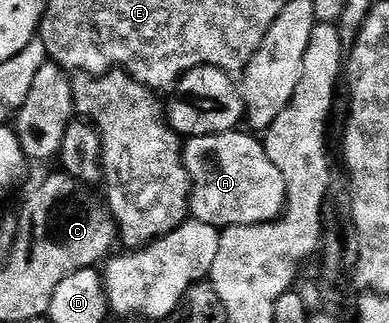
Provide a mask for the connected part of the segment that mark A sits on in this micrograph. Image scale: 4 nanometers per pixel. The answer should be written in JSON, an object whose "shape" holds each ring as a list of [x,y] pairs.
{"shape":[[[242,131],[192,136],[182,150],[182,161],[190,175],[190,216],[219,230],[268,224],[286,208],[284,174],[268,158],[265,143],[257,135]]]}

